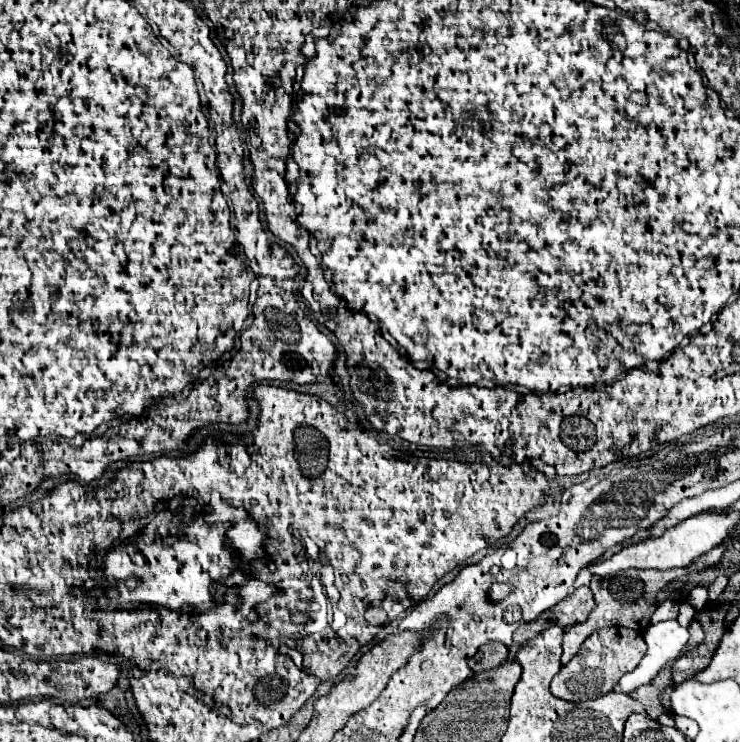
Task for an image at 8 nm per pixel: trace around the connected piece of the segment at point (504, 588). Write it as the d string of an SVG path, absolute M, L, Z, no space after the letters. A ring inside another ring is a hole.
M495 581L495 583L487 589L487 595L489 595L489 599L491 599L493 603L501 603L513 589L515 589L515 587L509 585L509 583L497 583L497 581Z

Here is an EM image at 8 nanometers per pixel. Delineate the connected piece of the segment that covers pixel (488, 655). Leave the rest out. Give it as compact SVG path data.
M485 643L477 655L471 659L469 667L475 671L475 673L481 673L483 669L491 669L495 665L499 665L503 659L507 659L507 647L501 645L501 643Z

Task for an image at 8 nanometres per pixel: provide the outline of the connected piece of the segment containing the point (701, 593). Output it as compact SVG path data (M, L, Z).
M693 587L691 591L691 597L689 597L689 603L701 611L705 605L707 605L707 589L705 587Z

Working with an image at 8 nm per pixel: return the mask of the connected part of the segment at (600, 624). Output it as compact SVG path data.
M715 547L713 551L701 555L703 557L703 565L699 567L697 563L691 563L687 569L669 569L669 571L653 571L653 569L627 569L627 571L619 571L615 575L607 575L607 579L599 579L599 577L593 577L591 579L591 585L589 589L593 591L593 597L595 597L595 609L589 613L587 621L583 623L577 623L575 627L567 627L565 629L565 637L563 637L563 657L561 657L561 663L567 665L571 661L571 657L577 655L581 643L597 629L607 629L607 627L629 627L629 629L635 629L635 631L641 631L649 625L649 619L657 607L657 601L655 601L655 595L659 589L663 589L667 583L675 581L675 575L681 577L681 575L687 575L691 571L701 571L705 567L711 567L715 563L719 563L721 555L723 555L723 547Z

